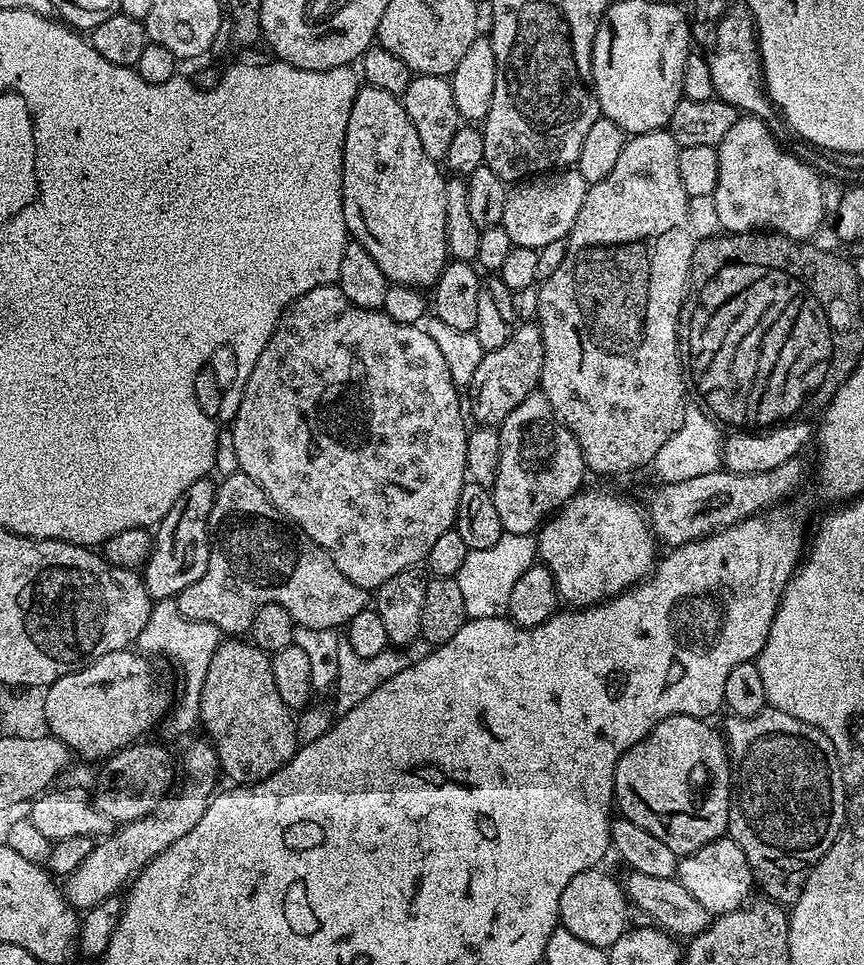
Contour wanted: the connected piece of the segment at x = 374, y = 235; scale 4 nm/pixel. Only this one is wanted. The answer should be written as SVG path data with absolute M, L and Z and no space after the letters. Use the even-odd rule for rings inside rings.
M367 86L357 91L344 139L342 210L349 237L366 246L391 283L431 289L450 259L446 242L448 180L440 168L422 150L418 130L414 130L401 97Z

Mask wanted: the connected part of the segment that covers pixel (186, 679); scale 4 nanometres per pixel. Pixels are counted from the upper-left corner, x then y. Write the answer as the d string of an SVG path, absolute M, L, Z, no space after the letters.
M175 597L157 600L153 603L150 617L146 620L137 640L137 649L148 656L162 654L178 665L182 676L182 690L178 704L173 707L170 717L165 719L162 729L168 736L180 736L197 727L200 716L201 690L209 670L210 659L220 645L222 633L220 628L211 623L189 620L178 610Z

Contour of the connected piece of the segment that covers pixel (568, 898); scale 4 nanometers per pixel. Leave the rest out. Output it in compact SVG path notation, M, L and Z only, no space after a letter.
M599 867L586 870L582 874L574 874L570 882L566 882L566 890L562 890L560 899L559 927L570 930L574 938L582 938L582 942L590 942L590 946L609 949L622 938L622 934L630 927L628 912L630 901L619 879L600 872Z

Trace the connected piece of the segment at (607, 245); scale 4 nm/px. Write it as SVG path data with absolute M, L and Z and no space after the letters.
M667 130L659 132L638 132L629 135L625 139L622 146L622 155L619 156L618 162L614 166L614 170L610 170L610 174L606 174L606 178L602 178L602 182L591 185L586 194L586 202L582 202L582 210L578 210L578 218L574 222L574 226L568 232L566 243L566 258L562 258L562 266L558 266L558 270L554 270L554 274L550 274L550 278L546 278L539 285L540 293L536 296L536 316L535 323L540 326L542 334L542 350L544 357L542 358L542 374L540 375L539 391L544 393L545 398L550 402L550 406L556 412L557 420L561 421L565 428L568 428L576 436L578 446L584 455L584 462L589 473L597 472L600 476L620 476L623 472L632 472L635 468L640 468L643 464L651 465L655 461L658 450L662 450L662 446L666 446L666 438L670 438L682 426L684 421L684 410L686 407L686 399L684 400L684 384L686 388L686 372L680 369L680 352L682 356L682 344L676 341L676 331L682 328L682 309L688 291L688 282L692 274L692 249L694 247L694 233L688 221L688 195L686 194L686 186L682 186L682 178L678 174L678 158L680 157L680 145L674 142L674 138Z

